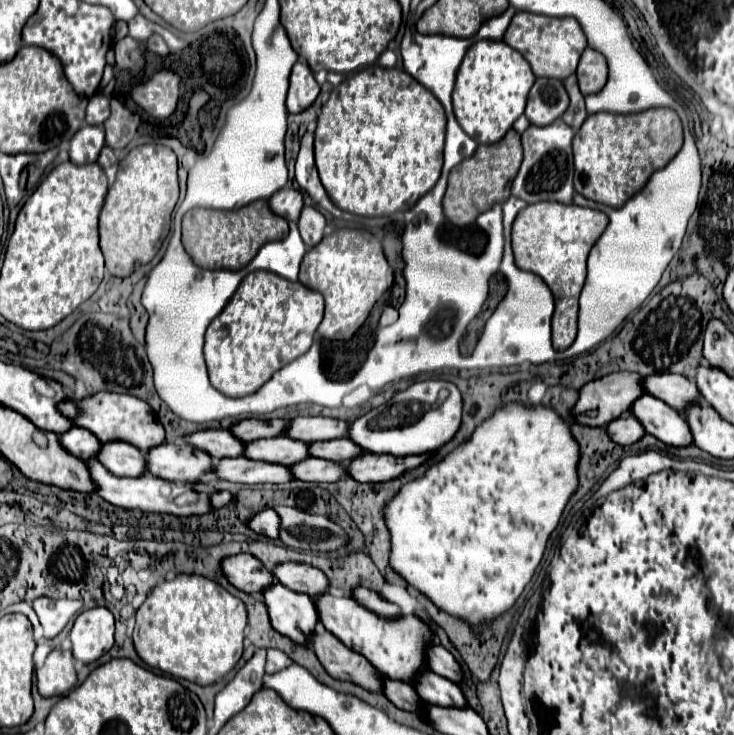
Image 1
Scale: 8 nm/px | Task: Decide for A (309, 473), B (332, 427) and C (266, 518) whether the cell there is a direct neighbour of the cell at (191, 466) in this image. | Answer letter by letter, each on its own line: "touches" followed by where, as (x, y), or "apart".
A: apart
B: apart
C: apart

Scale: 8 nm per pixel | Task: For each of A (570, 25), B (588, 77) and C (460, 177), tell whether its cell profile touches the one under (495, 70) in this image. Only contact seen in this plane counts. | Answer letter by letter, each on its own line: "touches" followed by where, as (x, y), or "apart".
A: touches (522, 56)
B: apart
C: touches (497, 140)

